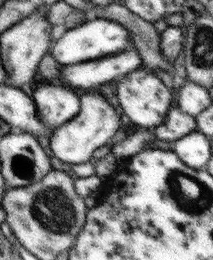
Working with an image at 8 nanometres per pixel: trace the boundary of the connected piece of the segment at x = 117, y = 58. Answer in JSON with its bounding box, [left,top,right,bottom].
[61,44,144,89]

